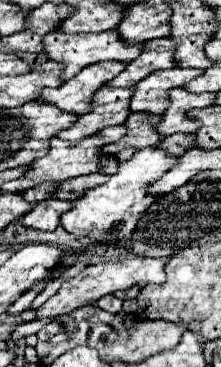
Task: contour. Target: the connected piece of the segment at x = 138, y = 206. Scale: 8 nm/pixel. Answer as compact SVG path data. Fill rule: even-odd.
M146 147L142 151L136 151L132 159L118 163L118 173L110 175L106 185L102 183L90 191L84 191L82 197L74 201L74 207L62 213L60 225L72 235L86 235L90 237L90 241L100 241L100 243L116 243L112 231L120 225L124 235L130 237L140 215L154 203L154 195L148 193L150 183L160 179L176 163L178 163L176 157L160 151L158 147Z

